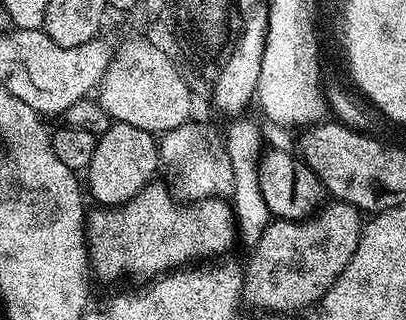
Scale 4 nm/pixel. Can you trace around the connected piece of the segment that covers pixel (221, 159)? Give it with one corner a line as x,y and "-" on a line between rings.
193,124
164,133
159,140
160,165
167,174
165,182
172,197
180,203
199,203
202,200
222,199
232,195
233,170
224,153
209,142

